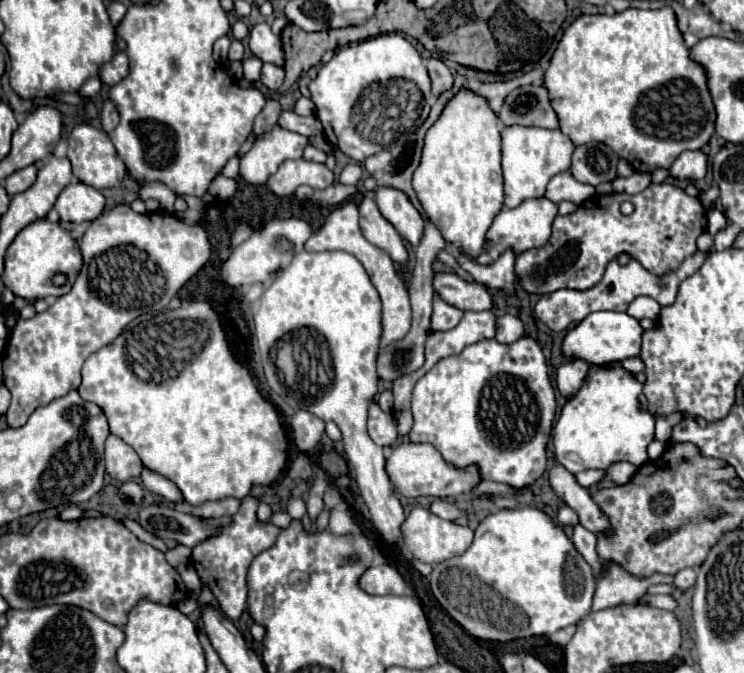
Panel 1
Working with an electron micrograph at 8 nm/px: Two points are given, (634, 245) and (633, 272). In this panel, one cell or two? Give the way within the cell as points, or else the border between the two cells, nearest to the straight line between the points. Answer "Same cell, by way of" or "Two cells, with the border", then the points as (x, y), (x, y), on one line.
Two cells, with the border (631, 258), (640, 262), (643, 268), (646, 268), (653, 274), (657, 274), (657, 276), (667, 274), (667, 272), (673, 270)

